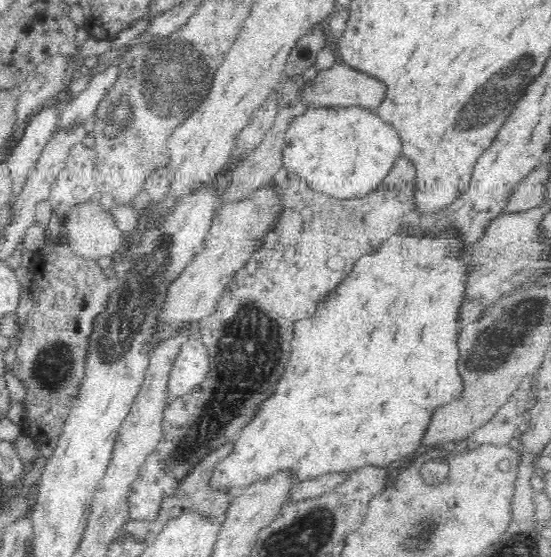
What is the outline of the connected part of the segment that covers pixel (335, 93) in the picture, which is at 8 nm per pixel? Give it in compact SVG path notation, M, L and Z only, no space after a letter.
M339 61L327 70L318 70L313 82L299 90L301 103L306 107L360 107L370 110L380 104L384 91L385 86L381 82L352 70L347 64Z

